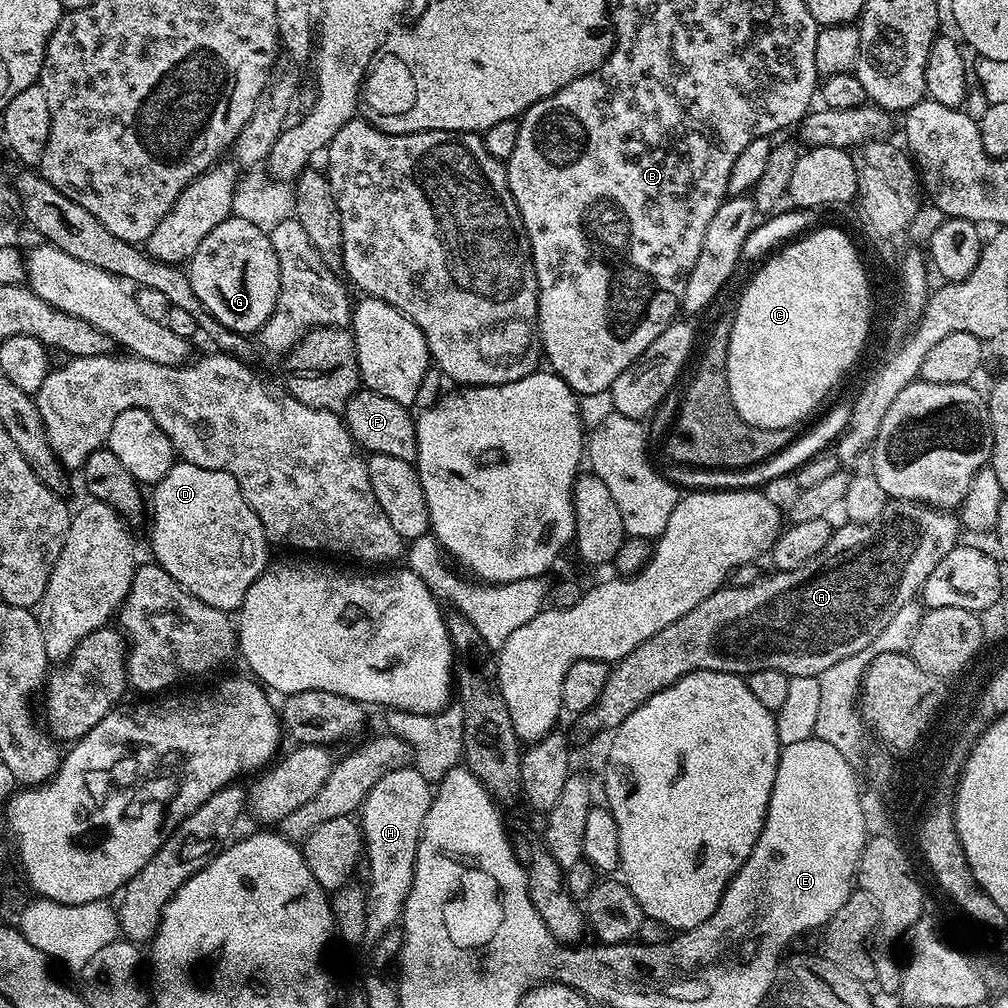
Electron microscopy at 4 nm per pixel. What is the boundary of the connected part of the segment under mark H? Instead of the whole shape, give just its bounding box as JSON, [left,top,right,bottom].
[358,766,433,942]

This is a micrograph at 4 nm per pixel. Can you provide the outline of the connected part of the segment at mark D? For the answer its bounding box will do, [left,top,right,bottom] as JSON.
[151,462,270,613]

